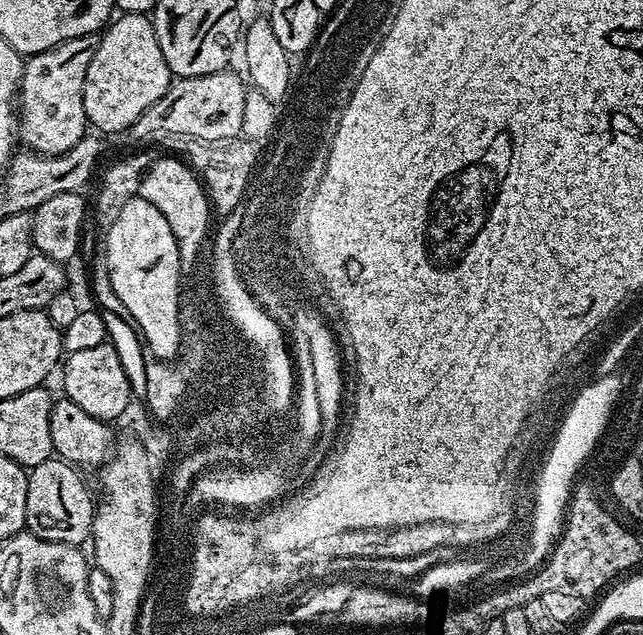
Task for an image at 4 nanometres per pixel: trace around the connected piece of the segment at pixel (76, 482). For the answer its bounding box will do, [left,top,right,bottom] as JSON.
[24,458,94,546]

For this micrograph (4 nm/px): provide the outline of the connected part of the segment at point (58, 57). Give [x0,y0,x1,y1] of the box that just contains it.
[18,34,100,156]

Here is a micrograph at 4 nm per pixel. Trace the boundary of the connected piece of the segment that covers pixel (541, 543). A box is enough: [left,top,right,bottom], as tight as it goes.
[532,380,616,562]

